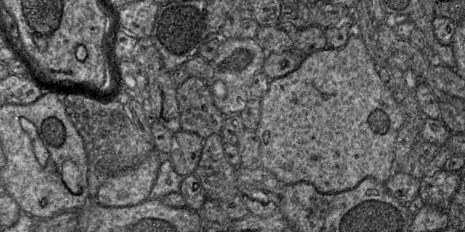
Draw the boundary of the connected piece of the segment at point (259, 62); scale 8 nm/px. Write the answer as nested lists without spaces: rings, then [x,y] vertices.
[[[255,38],[222,39],[217,56],[209,62],[205,80],[214,104],[225,116],[239,114],[250,99],[249,87],[254,75],[262,70],[268,53]]]

